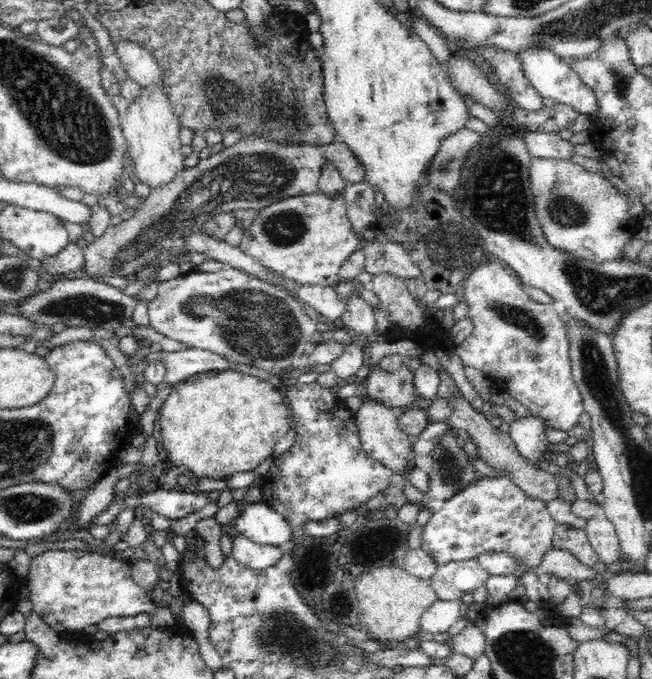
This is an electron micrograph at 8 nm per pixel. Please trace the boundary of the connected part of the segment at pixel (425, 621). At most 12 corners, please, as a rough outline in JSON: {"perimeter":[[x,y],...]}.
{"perimeter":[[436,600],[419,628],[446,632],[460,615],[460,600]]}

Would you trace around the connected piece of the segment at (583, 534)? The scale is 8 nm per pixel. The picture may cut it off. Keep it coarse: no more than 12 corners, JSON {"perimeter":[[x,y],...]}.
{"perimeter":[[557,525],[551,546],[567,550],[584,566],[599,561],[587,532]]}

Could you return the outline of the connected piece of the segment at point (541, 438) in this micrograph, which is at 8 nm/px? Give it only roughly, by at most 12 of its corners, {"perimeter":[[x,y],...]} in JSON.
{"perimeter":[[530,412],[517,418],[509,436],[534,467],[548,458],[546,427]]}

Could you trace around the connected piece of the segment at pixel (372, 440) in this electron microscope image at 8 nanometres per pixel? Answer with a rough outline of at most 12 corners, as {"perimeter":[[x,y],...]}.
{"perimeter":[[366,398],[355,412],[363,449],[394,472],[412,468],[417,438],[397,410]]}

